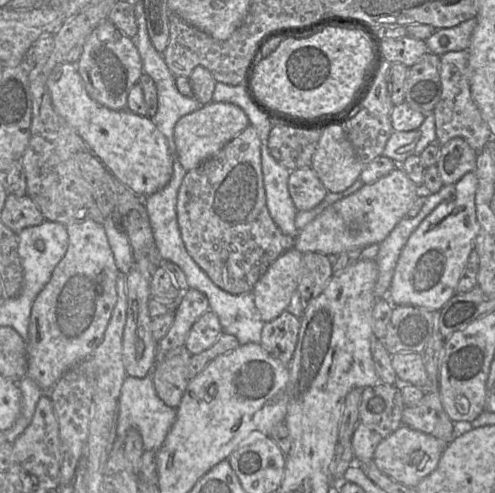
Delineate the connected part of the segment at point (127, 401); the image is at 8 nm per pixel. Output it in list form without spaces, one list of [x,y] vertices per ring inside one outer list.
[[[151,375],[143,378],[126,376],[119,397],[114,446],[123,446],[129,429],[139,431],[144,451],[157,452],[176,419],[176,409],[167,406],[156,394]]]

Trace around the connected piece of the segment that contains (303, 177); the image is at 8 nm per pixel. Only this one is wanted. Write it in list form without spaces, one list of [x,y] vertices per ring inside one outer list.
[[[311,167],[291,170],[288,189],[298,211],[311,210],[328,193],[328,190]]]

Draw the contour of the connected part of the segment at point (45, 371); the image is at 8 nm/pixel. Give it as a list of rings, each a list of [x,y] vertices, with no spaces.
[[[81,220],[66,225],[68,248],[52,272],[45,287],[36,297],[31,310],[27,352],[27,376],[48,393],[61,376],[73,365],[90,358],[101,343],[117,302],[116,280],[119,270],[102,223]]]

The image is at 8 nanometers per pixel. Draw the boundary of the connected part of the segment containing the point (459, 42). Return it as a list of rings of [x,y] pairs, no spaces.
[[[475,16],[453,27],[436,29],[425,40],[428,51],[441,56],[450,51],[467,50],[476,25]]]

